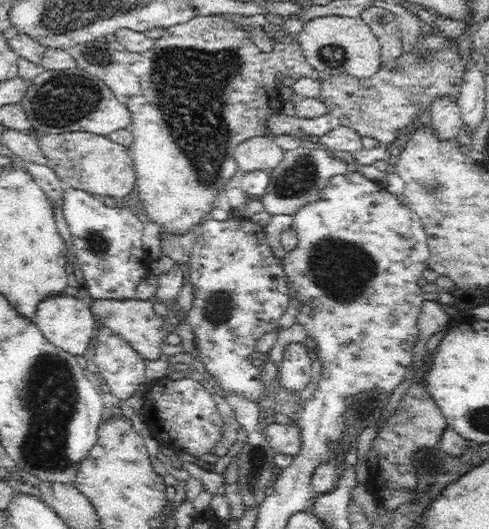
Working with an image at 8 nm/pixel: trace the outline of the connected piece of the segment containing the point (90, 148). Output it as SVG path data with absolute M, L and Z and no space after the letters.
M83 131L49 134L38 137L37 141L47 165L65 186L117 199L131 196L136 184L136 172L130 148L110 141L107 136Z

